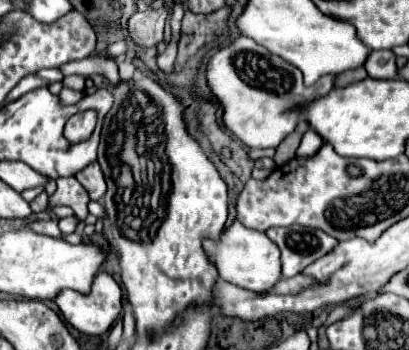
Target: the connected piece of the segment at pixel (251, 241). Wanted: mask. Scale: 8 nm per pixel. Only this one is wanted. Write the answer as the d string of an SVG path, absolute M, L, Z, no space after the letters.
M234 221L230 227L224 227L224 233L220 233L218 239L206 239L202 245L210 261L214 263L218 277L242 289L248 289L254 293L266 293L282 279L278 245L270 241L264 233L240 225L240 221Z

